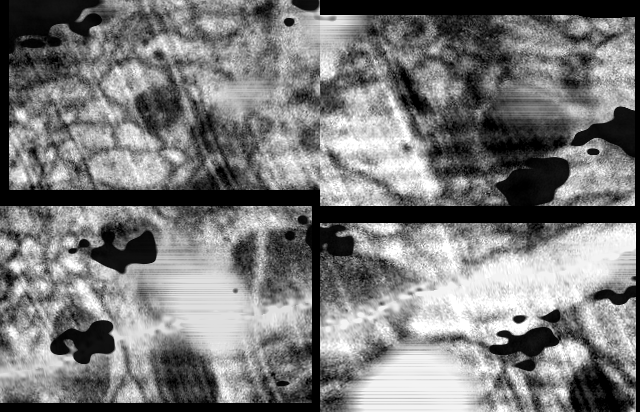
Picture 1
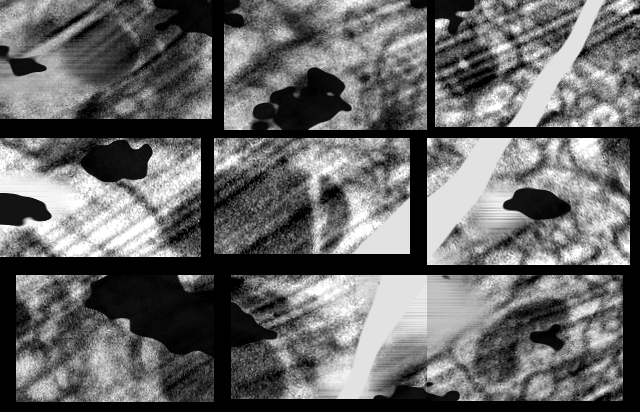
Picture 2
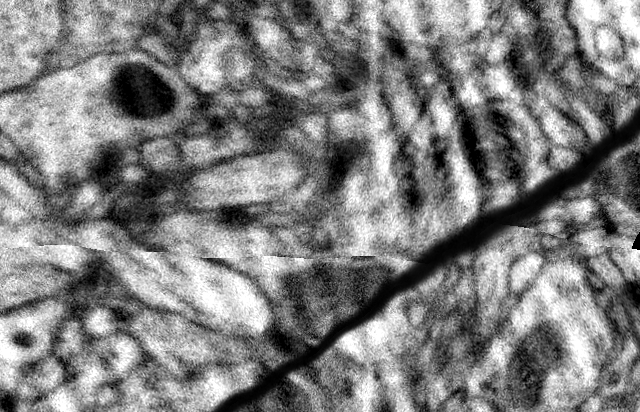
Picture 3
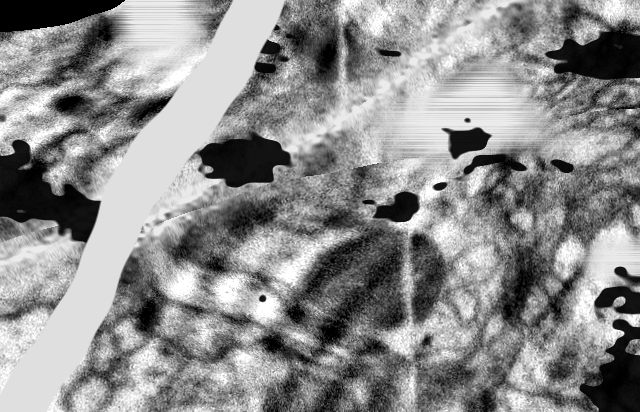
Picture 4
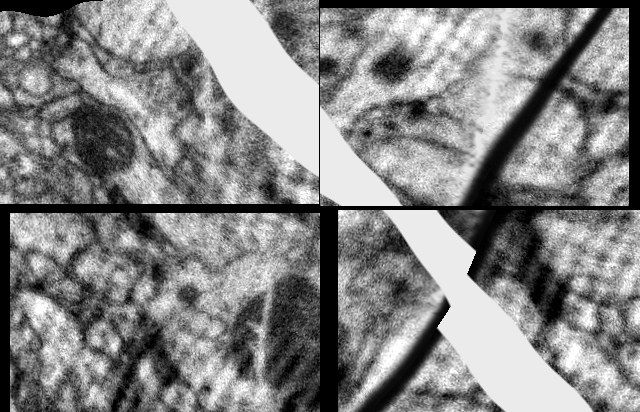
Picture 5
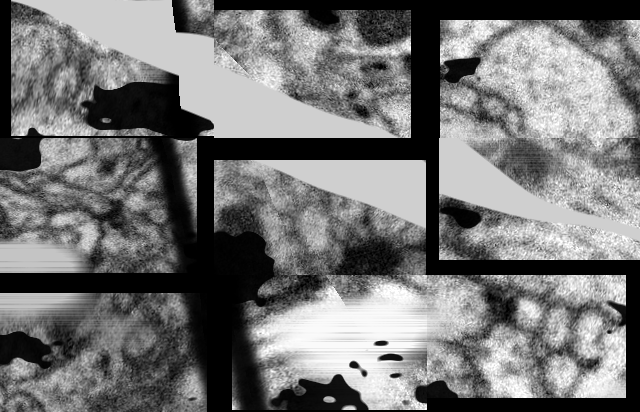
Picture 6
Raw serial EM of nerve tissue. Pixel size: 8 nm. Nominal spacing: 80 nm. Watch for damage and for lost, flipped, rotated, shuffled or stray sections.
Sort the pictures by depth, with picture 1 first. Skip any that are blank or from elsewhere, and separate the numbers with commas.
1, 2, 3, 4, 5, 6

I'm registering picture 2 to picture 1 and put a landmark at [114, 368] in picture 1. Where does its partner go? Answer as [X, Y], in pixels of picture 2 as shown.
[471, 352]

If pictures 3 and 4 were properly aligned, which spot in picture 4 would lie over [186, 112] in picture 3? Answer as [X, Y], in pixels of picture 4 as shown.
[100, 113]

